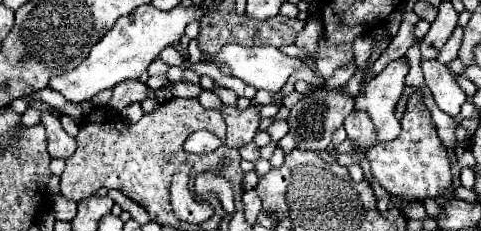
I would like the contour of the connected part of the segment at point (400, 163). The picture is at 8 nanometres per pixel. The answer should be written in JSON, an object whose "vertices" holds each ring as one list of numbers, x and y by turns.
{"vertices":[[419,89,407,101,407,111,401,119,399,137,389,143,379,143,379,145,367,149,365,155,371,163,373,177,391,195,403,195,407,199,425,201,429,197,439,197,443,193,443,189,447,189,453,183,451,173,449,173,447,151,437,137,431,113,425,107]]}

